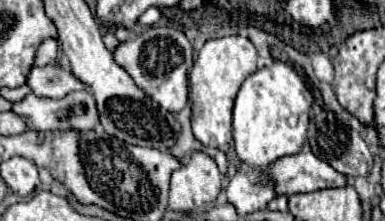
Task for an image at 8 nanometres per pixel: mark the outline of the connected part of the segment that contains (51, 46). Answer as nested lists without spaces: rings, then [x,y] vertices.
[[[49,38],[45,40],[37,54],[35,54],[35,66],[47,66],[47,64],[53,64],[57,58],[57,40],[55,38]]]

